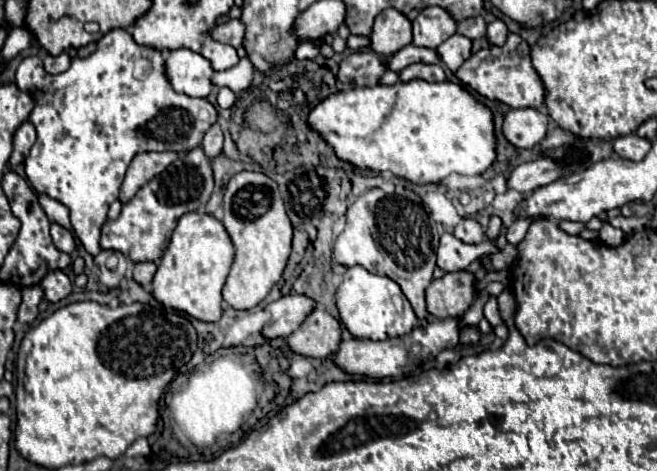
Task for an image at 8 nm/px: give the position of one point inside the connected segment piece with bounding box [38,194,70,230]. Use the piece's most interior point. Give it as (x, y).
(56, 211)

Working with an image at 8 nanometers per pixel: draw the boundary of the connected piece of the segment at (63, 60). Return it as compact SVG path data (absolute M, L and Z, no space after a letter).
M62 52L60 56L46 56L44 58L44 70L48 72L48 74L60 74L60 72L64 72L64 70L68 70L68 66L70 66L70 56L66 54L66 52Z

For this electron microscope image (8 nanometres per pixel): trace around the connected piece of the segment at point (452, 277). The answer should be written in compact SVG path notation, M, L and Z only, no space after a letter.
M468 270L444 274L426 290L428 312L440 320L462 316L476 296L476 278Z

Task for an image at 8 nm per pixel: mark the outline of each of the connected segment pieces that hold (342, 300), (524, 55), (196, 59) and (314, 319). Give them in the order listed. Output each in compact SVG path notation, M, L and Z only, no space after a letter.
M354 266L354 268L346 270L344 282L336 290L336 306L340 312L340 320L344 322L348 332L356 338L386 340L386 338L404 336L418 322L410 302L402 294L400 286L394 280L390 280L388 276L370 274L362 266Z
M508 34L504 46L488 46L472 54L456 72L462 84L478 94L500 100L510 108L540 108L544 104L544 84L530 62L530 46L520 34Z
M178 48L166 54L166 78L176 92L192 98L206 98L214 86L210 82L214 70L210 62L188 48Z
M318 306L302 326L288 336L288 344L294 352L310 358L332 356L342 340L340 322Z

